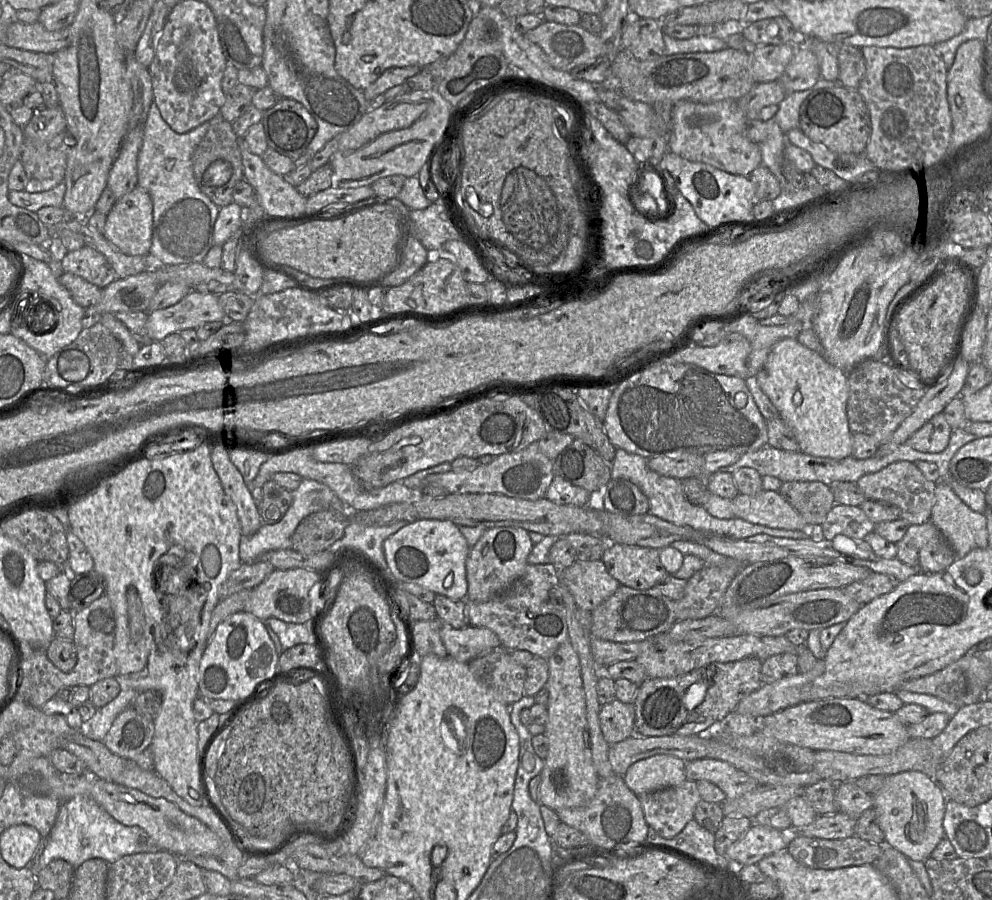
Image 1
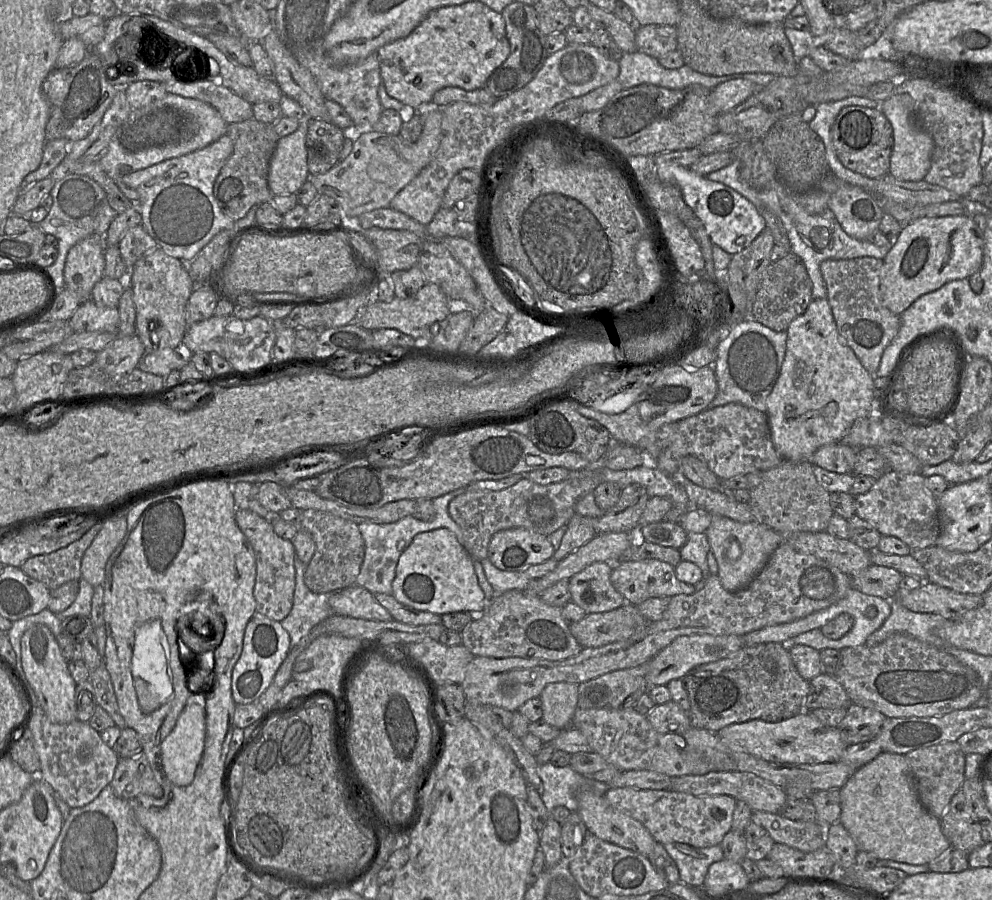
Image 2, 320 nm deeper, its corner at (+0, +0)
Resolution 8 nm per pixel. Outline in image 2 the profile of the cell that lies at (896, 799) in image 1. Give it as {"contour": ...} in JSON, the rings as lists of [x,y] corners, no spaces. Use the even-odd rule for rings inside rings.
{"contour":[[[883,752],[873,761],[856,770],[840,791],[840,822],[848,831],[858,851],[871,853],[879,860],[922,865],[944,855],[951,844],[942,831],[941,820],[921,803],[916,783],[905,755]]]}

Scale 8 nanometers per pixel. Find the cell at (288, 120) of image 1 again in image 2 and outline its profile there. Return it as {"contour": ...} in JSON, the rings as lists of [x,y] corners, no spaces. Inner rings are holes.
{"contour":[[[317,118],[309,120],[306,148],[310,176],[326,173],[339,162],[344,140],[339,127]]]}

